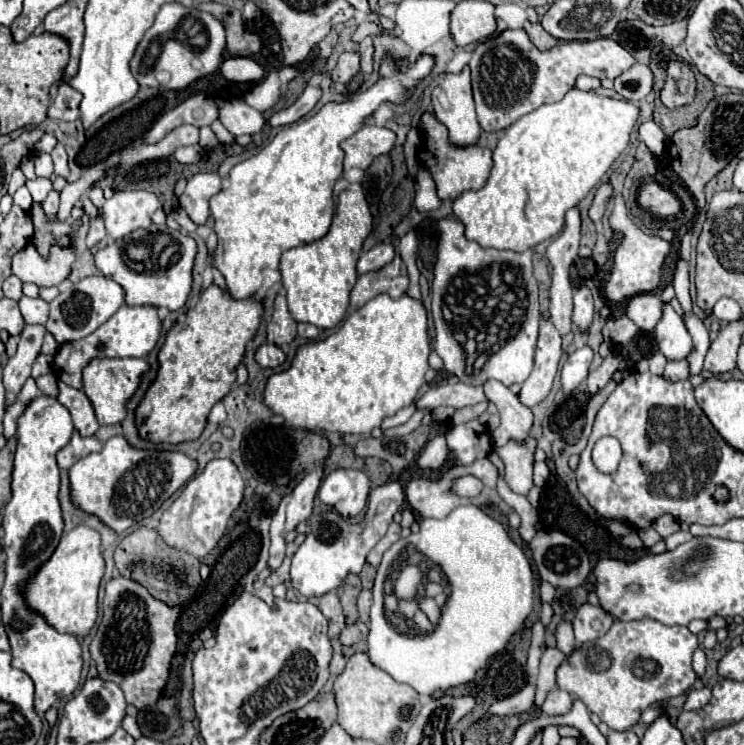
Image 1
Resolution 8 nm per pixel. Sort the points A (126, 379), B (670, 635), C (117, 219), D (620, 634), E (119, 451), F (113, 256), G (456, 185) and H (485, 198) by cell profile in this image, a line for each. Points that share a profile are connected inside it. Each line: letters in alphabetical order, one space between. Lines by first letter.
A
B D
C
E
F
G
H

